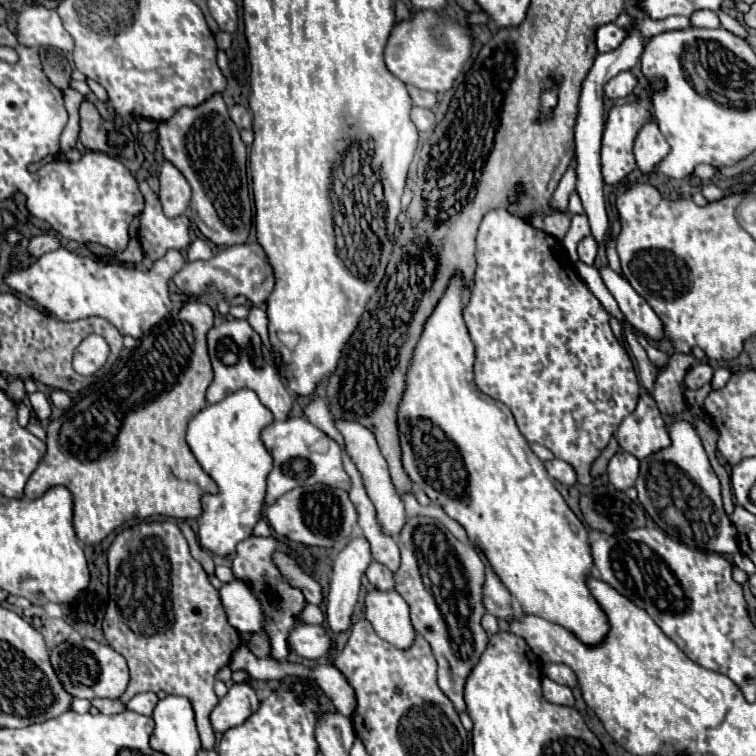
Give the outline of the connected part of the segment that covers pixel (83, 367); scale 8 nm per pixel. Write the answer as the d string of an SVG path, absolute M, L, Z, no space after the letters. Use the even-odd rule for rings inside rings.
M89 335L74 351L73 369L82 376L91 376L106 363L109 353L103 337Z

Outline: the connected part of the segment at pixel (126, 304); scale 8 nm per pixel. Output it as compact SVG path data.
M56 249L52 253L42 255L40 259L32 261L28 267L12 267L8 269L4 283L14 289L20 295L30 297L32 301L36 301L40 307L44 307L52 317L60 319L60 321L78 321L90 315L102 315L108 321L112 321L112 325L123 335L130 335L134 339L142 337L144 333L150 332L160 321L166 318L172 309L170 303L170 293L168 293L168 283L170 279L184 267L184 257L180 255L180 251L168 251L162 259L154 261L154 265L150 269L138 269L138 267L128 267L122 263L106 263L94 257L86 257L86 255L78 255L72 253L68 249Z

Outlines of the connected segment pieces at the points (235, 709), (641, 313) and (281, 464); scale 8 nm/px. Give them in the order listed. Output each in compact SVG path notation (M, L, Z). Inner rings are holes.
M234 683L226 693L226 697L220 699L216 709L212 711L210 715L212 727L214 731L220 731L220 733L232 727L238 727L248 719L248 715L258 711L258 707L260 707L260 701L254 689L248 683Z
M604 265L600 269L602 281L608 287L608 291L612 293L612 297L616 299L620 311L624 313L624 317L644 335L652 337L652 339L662 339L662 321L658 319L658 315L652 311L652 307L632 289L632 285L626 281L626 277L618 275L610 265Z
M288 417L286 421L274 421L262 431L262 443L274 459L274 469L268 475L266 503L274 503L280 495L302 485L328 485L350 491L350 477L342 467L340 445L314 427L306 417Z

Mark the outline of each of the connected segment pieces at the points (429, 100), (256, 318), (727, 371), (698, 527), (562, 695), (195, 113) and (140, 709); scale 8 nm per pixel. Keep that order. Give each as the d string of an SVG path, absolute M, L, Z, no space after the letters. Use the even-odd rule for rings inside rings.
M408 87L412 99L414 99L414 105L418 107L428 107L432 109L436 105L436 95L430 93L430 91L424 91L424 89L418 89L418 87Z
M252 307L250 315L248 315L248 323L252 325L252 329L260 335L260 339L264 339L266 347L272 347L268 341L268 317L266 311L262 307Z
M720 367L720 369L716 369L716 373L714 373L714 379L712 379L712 387L714 387L714 389L720 389L720 387L724 387L724 385L728 383L730 375L732 375L732 369L730 369L730 367Z
M676 421L670 429L672 445L640 461L640 475L636 481L638 499L656 521L656 525L676 541L682 541L690 549L736 553L736 527L728 519L722 507L720 481L708 461L708 455L696 435L694 427L684 421Z
M546 675L542 677L542 689L544 689L544 697L550 703L556 703L556 705L574 705L572 689L566 687L566 685L560 685L560 683L552 681L552 679L548 679Z
M222 95L200 107L182 107L158 125L158 145L164 157L180 169L192 187L190 211L200 233L214 245L246 243L252 229L252 203L246 181L246 145L232 123Z
M140 693L140 695L136 695L136 697L132 697L130 701L128 701L128 709L130 711L136 711L136 713L140 713L140 715L152 715L152 711L154 711L154 707L156 707L156 703L158 703L158 695L156 693Z

